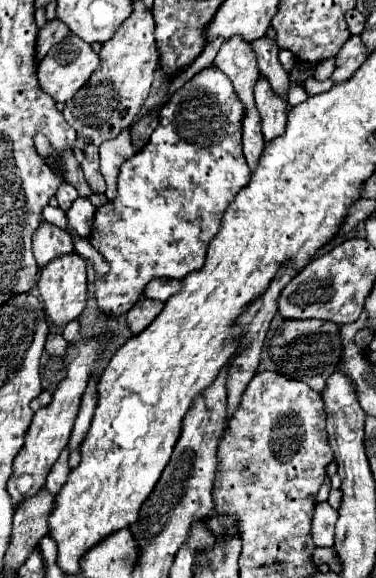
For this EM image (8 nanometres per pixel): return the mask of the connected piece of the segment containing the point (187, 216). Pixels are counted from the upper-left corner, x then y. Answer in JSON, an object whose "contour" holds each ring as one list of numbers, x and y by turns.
{"contour":[[215,66,205,68,203,72,199,72,195,78,191,78,183,88,179,88,171,100,163,106,161,110,161,120,159,126,155,128,155,132,151,134,151,140,145,144,143,150,139,150,133,158,129,158,119,172,119,194,115,200,105,202,101,208,97,208,95,212,95,220,93,220,93,228,91,228,91,236,89,242,91,246,109,262,111,272,109,274,97,274,97,282,95,282,95,298,97,298,97,308,109,316,121,316,127,314,143,296,143,286,147,286,151,280,155,278,175,278,181,280,185,278,189,272,195,272,199,268,203,268,205,264,205,254,207,254,207,246,213,240,213,236,219,232,219,224,223,218,225,208,233,202,233,198,237,196,237,192,241,188,245,188,251,180,251,170,247,166,247,160,243,156,243,144,241,144,241,132,243,132,243,116,245,116,245,106,239,100,237,92,233,90,231,80]]}

